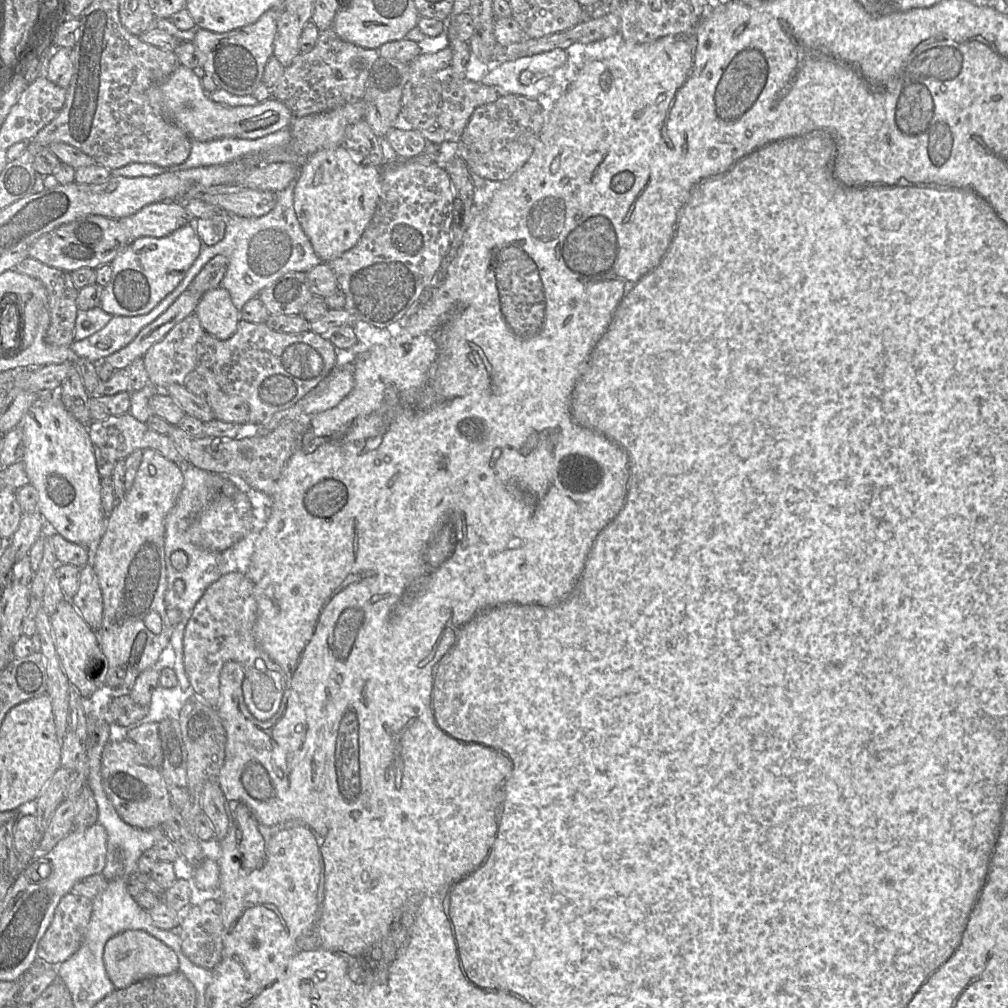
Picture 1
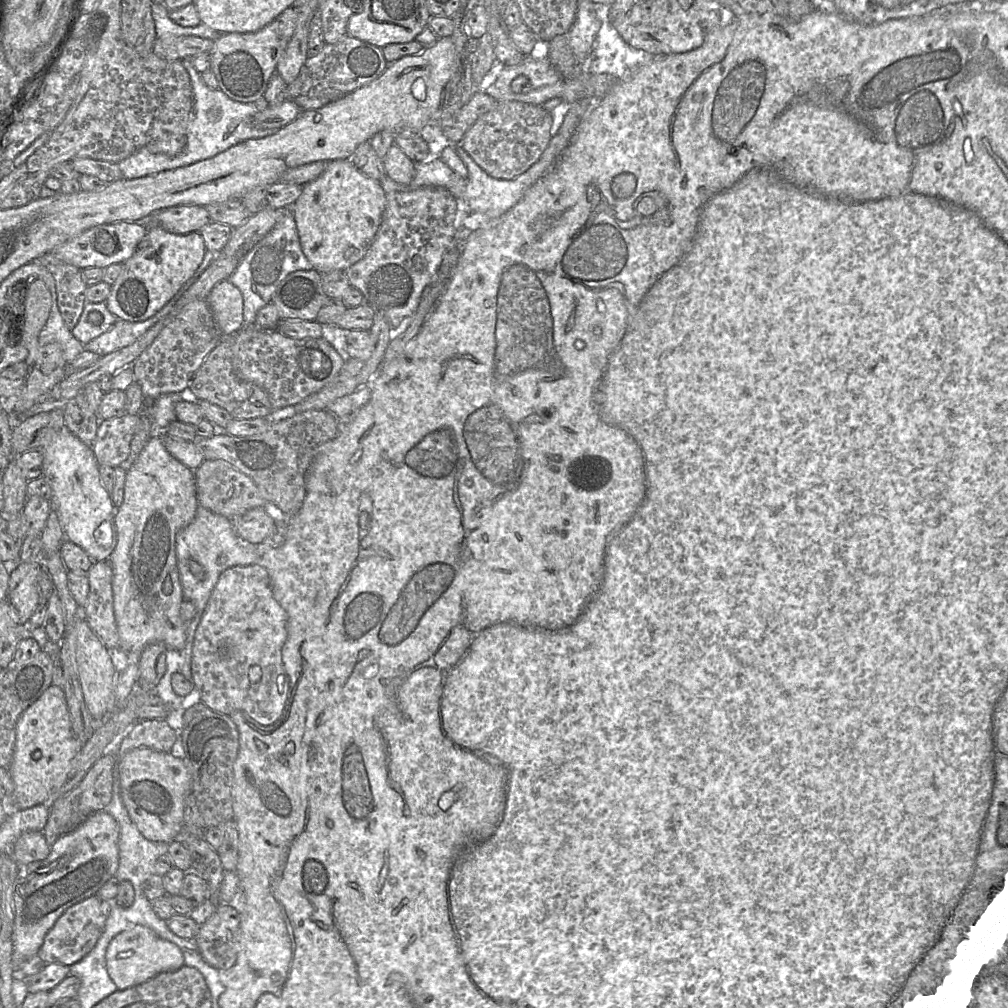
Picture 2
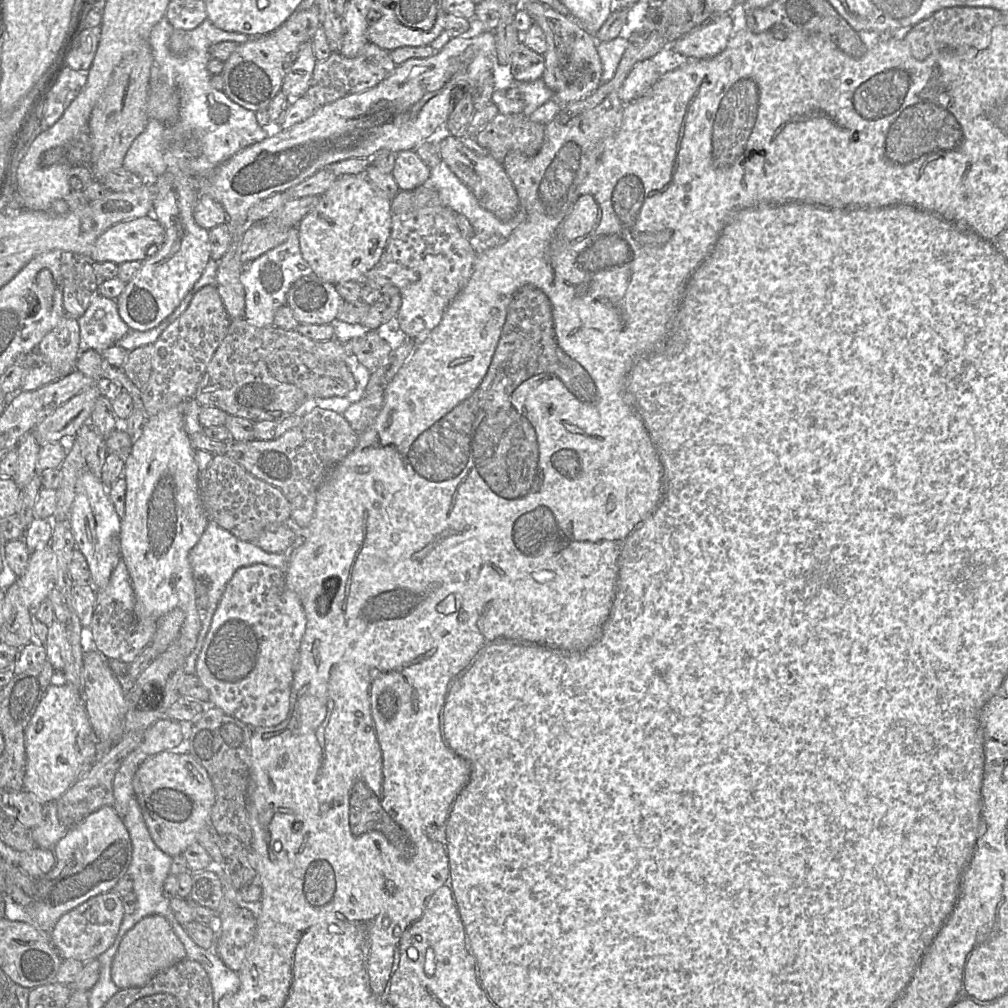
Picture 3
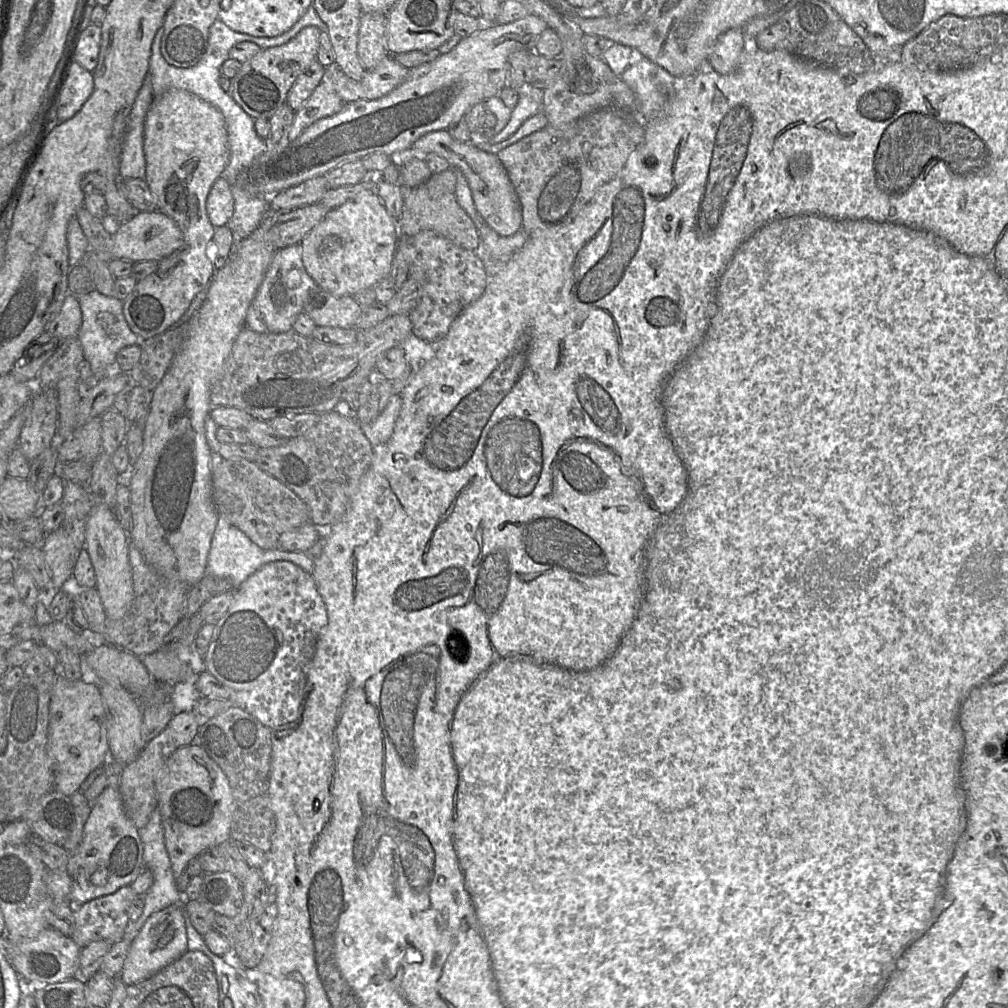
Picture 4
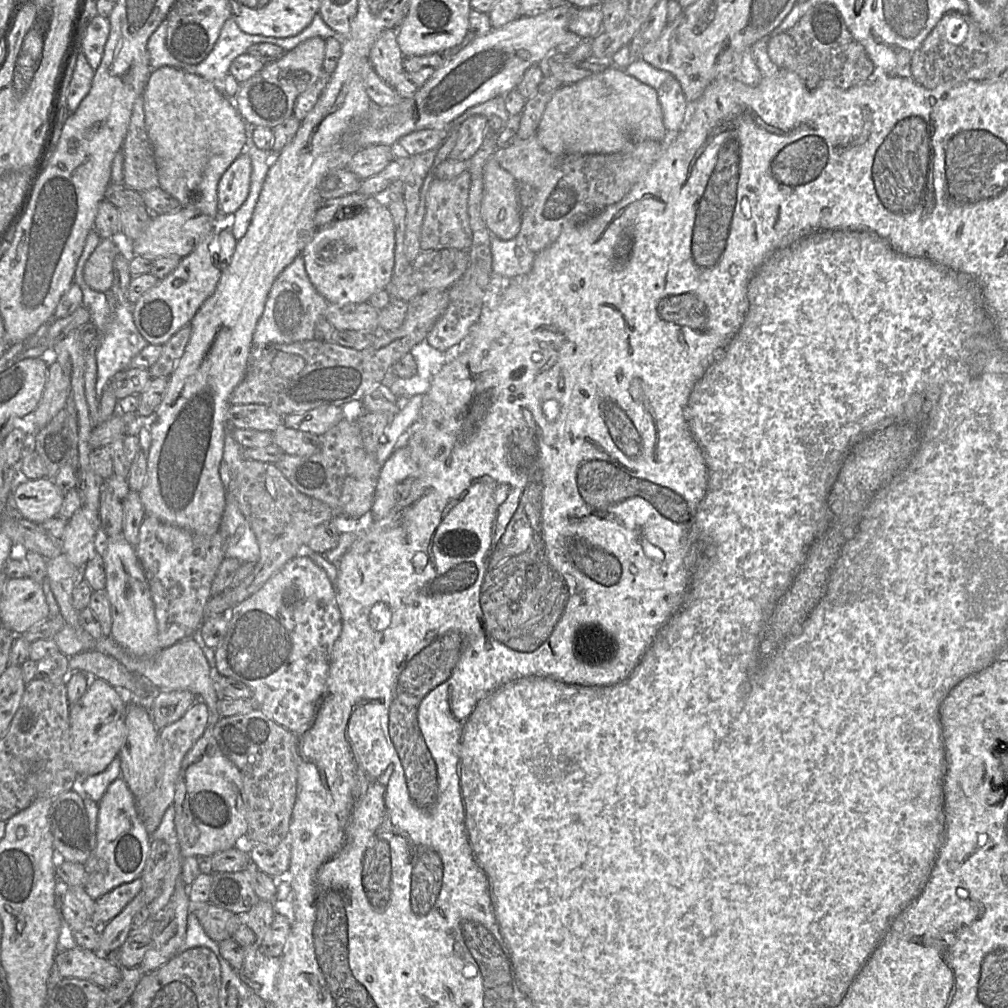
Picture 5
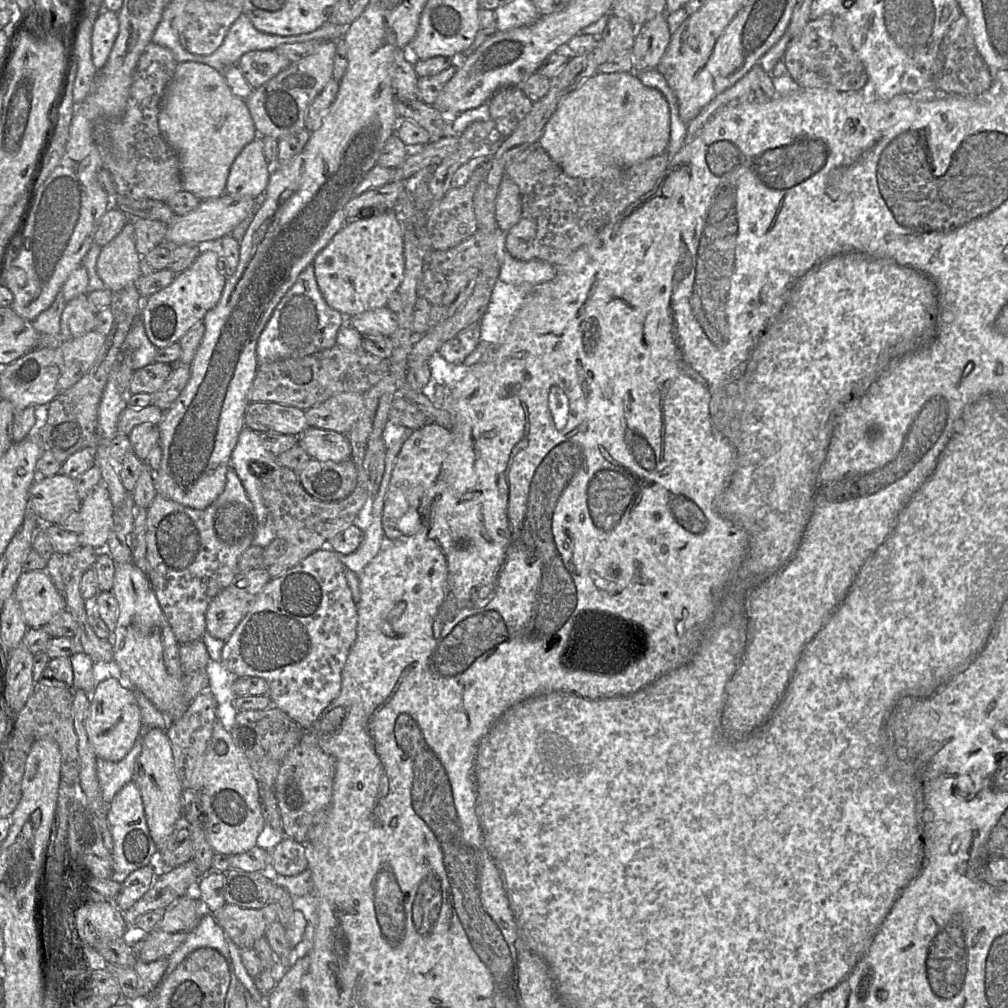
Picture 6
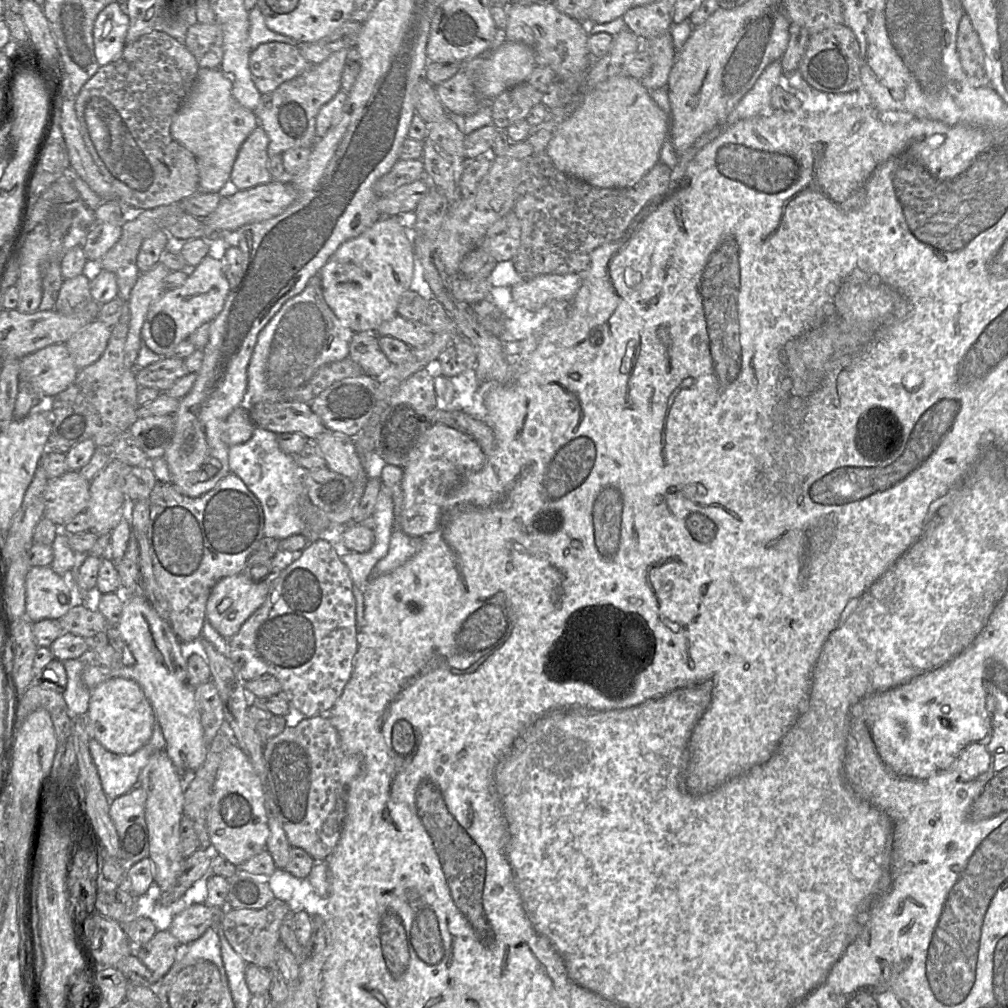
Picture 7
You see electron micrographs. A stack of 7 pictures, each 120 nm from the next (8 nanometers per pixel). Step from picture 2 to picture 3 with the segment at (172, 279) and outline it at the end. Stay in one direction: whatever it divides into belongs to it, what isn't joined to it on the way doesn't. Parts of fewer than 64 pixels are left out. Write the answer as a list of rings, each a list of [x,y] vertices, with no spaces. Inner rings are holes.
[[[167,166],[166,171],[157,178],[155,182],[155,196],[152,203],[152,215],[159,221],[162,227],[165,230],[166,238],[164,243],[159,246],[159,250],[153,256],[148,259],[142,261],[140,269],[134,274],[134,276],[126,283],[125,288],[116,298],[118,313],[121,319],[127,324],[130,329],[145,331],[149,330],[153,327],[158,326],[167,316],[169,316],[176,307],[184,300],[184,298],[188,295],[188,293],[193,289],[194,285],[201,278],[204,273],[211,257],[210,257],[210,243],[209,243],[209,231],[205,228],[199,226],[194,219],[194,208],[199,200],[200,194],[199,192],[192,186],[192,178],[189,175],[186,175],[182,172],[179,166]]]

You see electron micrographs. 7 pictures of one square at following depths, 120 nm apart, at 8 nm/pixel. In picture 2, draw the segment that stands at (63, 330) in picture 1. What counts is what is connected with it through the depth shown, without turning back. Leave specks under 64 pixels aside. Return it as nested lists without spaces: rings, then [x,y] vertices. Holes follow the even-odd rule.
[[[46,253],[37,257],[33,262],[43,265],[53,276],[56,285],[57,305],[66,327],[71,331],[79,321],[80,315],[86,301],[85,291],[87,284],[83,281],[82,270],[67,264],[54,257],[51,253]]]

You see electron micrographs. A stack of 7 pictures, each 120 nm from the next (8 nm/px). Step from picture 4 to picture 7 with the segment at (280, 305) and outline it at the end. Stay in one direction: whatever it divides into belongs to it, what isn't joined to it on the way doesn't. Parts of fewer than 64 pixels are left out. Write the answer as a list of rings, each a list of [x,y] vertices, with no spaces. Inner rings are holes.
[[[312,276],[303,291],[288,299],[260,331],[247,369],[248,382],[243,405],[286,400],[286,393],[307,382],[319,367],[347,358],[353,334],[324,300],[320,276]]]

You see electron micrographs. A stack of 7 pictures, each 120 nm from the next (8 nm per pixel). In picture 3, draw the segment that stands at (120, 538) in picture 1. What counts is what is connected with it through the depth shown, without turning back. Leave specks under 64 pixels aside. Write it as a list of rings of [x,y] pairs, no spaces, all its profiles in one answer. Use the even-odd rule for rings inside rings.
[[[183,405],[174,406],[147,418],[142,434],[133,444],[123,469],[126,500],[121,523],[121,560],[125,562],[131,577],[135,593],[135,614],[142,620],[159,620],[173,609],[181,609],[185,618],[177,638],[181,646],[184,646],[187,656],[194,649],[201,630],[189,553],[210,521],[200,494],[200,470],[195,450],[190,435],[185,430]]]

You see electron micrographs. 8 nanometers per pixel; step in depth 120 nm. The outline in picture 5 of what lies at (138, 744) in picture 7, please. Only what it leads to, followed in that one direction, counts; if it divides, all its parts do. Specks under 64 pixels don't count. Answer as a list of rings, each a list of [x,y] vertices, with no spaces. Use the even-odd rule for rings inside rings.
[[[97,678],[83,696],[69,707],[71,762],[79,778],[102,772],[126,740],[127,703],[121,693],[107,681]]]

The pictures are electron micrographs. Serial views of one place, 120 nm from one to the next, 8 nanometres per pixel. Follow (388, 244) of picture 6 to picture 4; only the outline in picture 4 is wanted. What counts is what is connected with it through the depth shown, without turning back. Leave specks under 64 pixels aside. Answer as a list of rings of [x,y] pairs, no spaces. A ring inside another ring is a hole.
[[[375,190],[359,193],[339,207],[329,210],[301,241],[302,260],[307,273],[334,296],[352,296],[389,277],[396,252],[396,225]]]

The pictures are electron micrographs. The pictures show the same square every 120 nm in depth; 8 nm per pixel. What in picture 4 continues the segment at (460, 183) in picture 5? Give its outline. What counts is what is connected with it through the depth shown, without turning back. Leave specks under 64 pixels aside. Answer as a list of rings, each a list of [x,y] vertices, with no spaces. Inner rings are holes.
[[[450,168],[444,172],[432,174],[426,182],[411,190],[408,197],[403,199],[402,214],[397,223],[399,234],[414,236],[422,230],[431,230],[464,249],[474,251],[478,247],[478,230],[456,199],[455,173],[455,168]]]

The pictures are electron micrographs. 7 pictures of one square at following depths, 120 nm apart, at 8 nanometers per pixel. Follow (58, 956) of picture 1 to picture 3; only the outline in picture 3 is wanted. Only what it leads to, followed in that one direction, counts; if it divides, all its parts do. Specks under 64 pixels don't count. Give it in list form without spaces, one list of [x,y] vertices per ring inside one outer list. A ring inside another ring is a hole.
[[[115,892],[99,894],[63,914],[50,931],[49,938],[63,960],[75,959],[86,963],[111,947],[124,915],[122,897]]]

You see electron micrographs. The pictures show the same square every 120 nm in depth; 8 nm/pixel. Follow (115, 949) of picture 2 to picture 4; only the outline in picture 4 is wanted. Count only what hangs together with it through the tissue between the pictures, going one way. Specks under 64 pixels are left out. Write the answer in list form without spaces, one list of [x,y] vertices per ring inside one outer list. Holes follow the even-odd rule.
[[[184,903],[174,904],[152,914],[130,944],[128,955],[118,977],[126,986],[148,979],[179,959],[187,951]]]

